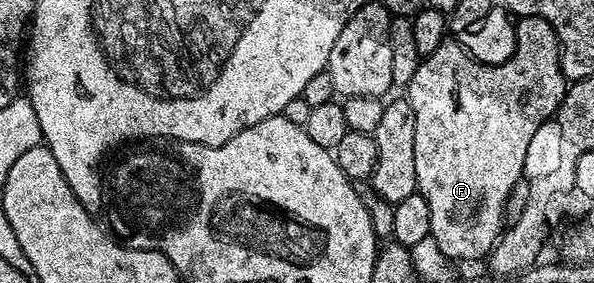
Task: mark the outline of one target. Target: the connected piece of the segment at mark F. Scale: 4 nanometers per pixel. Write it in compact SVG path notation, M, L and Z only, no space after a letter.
M522 17L516 22L517 42L514 54L506 62L498 65L485 65L475 60L457 39L446 39L431 51L431 55L421 58L419 71L415 71L415 79L407 86L407 100L411 103L411 111L415 119L415 179L417 180L417 192L427 199L427 207L431 210L431 231L429 236L439 243L439 251L449 258L450 262L477 261L488 258L490 250L499 237L501 225L501 213L497 208L501 201L505 200L509 191L516 185L517 180L522 180L524 174L524 160L527 157L527 149L533 141L537 141L537 132L545 120L552 118L565 98L567 82L561 70L561 44L547 19L542 17Z

